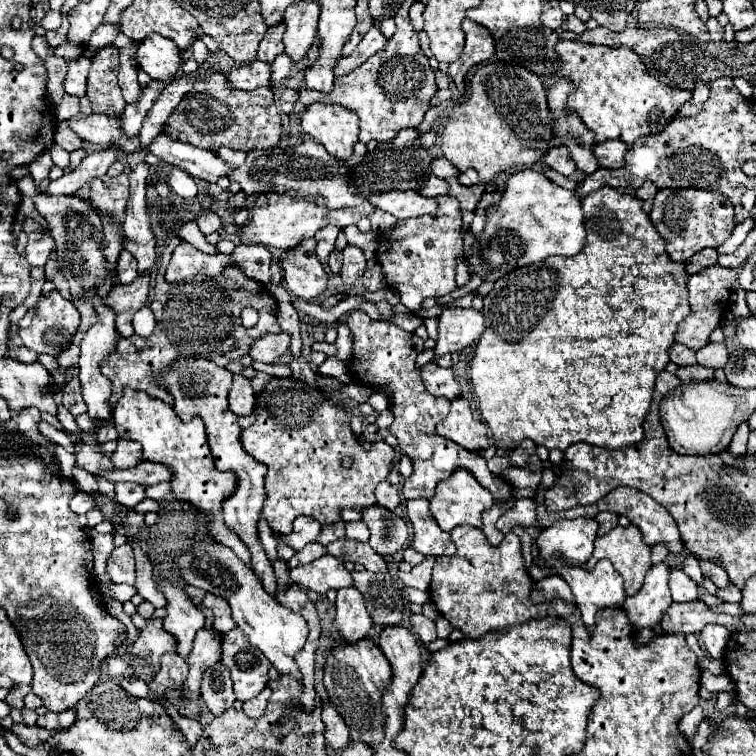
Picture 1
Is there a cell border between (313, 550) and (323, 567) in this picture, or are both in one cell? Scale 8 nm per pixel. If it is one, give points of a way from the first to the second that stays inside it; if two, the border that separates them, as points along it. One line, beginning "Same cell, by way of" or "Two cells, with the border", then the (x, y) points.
Two cells, with the border (290, 570), (307, 563), (312, 563), (313, 561), (315, 561), (315, 559), (318, 559), (319, 557), (322, 557), (323, 555), (327, 554)

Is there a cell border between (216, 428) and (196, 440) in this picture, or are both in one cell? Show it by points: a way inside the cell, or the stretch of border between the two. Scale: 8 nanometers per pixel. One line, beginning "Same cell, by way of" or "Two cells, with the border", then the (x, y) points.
Two cells, with the border (172, 405), (177, 415), (184, 422), (190, 421), (196, 416), (203, 420), (215, 467), (219, 471), (235, 474), (235, 491), (222, 502), (223, 515)

